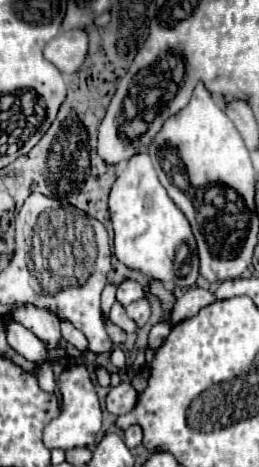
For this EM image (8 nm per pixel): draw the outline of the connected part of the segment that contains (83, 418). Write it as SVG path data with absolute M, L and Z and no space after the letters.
M72 363L70 369L62 371L60 375L60 393L62 393L62 411L44 429L44 445L48 449L64 449L64 451L74 447L88 447L90 451L94 451L96 435L102 427L102 411L92 381L92 369Z

